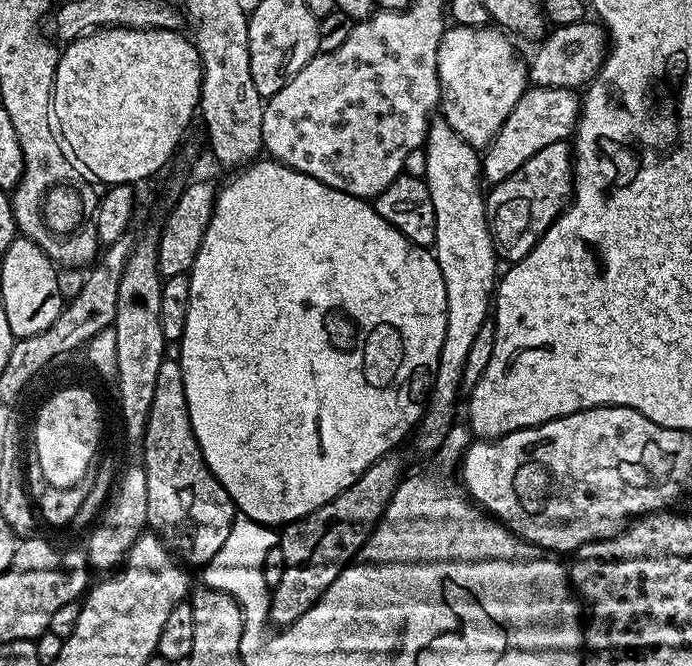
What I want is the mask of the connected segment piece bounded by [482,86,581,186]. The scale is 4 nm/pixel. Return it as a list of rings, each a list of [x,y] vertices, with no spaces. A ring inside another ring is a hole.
[[[529,86],[524,89],[522,98],[514,102],[514,110],[502,122],[492,143],[482,152],[482,176],[489,185],[501,184],[514,170],[518,170],[538,150],[546,150],[559,140],[567,141],[575,133],[576,120],[580,116],[581,97],[570,88],[538,88]]]

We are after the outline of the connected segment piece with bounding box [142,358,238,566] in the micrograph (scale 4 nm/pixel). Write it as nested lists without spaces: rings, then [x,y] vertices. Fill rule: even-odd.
[[[165,358],[158,370],[158,382],[154,382],[154,402],[150,402],[142,441],[148,528],[185,565],[203,566],[218,554],[218,550],[222,550],[222,542],[226,542],[232,524],[238,518],[238,509],[216,475],[206,466],[190,426],[188,410],[180,365],[175,359]]]

